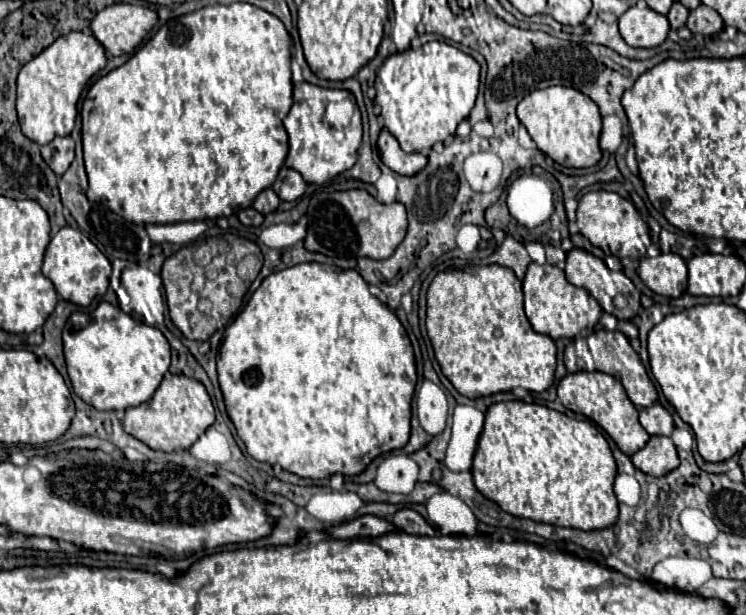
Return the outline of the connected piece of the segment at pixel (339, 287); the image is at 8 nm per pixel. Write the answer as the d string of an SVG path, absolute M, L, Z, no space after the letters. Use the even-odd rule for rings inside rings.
M306 262L264 278L258 290L250 296L248 304L242 308L242 312L226 328L224 342L218 354L218 380L224 394L226 412L234 422L238 436L246 444L248 454L258 462L266 462L272 466L280 464L284 470L302 478L328 478L332 474L358 476L370 466L376 456L396 448L404 448L410 438L410 404L416 388L414 350L396 314L384 302L370 294L368 284L356 270L336 270L328 264Z

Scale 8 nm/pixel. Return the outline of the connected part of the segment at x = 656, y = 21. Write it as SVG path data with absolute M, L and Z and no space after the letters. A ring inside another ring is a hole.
M632 6L620 16L620 36L634 48L656 48L668 36L668 20L650 8Z

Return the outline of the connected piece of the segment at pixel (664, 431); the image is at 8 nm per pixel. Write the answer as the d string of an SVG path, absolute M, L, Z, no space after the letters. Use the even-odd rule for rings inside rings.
M658 402L652 404L652 406L648 406L648 408L640 408L640 424L644 426L644 430L648 434L670 436L672 430L674 430L672 416Z

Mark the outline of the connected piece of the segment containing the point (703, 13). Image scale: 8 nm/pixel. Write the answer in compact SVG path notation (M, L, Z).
M700 4L698 8L690 10L690 16L688 16L686 26L688 26L688 30L692 34L716 36L724 28L724 22L722 22L720 14L714 8L708 8L708 6Z

